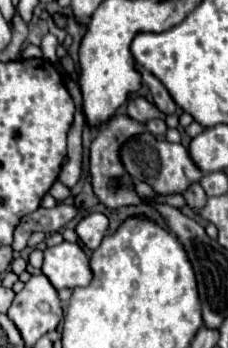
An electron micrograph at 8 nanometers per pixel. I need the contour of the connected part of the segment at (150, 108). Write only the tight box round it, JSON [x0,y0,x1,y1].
[126,97,164,123]

